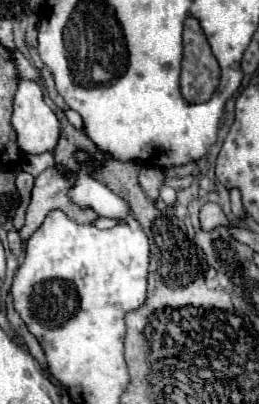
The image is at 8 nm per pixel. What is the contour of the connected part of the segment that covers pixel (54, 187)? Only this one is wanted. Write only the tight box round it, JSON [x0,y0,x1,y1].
[20,168,98,240]

